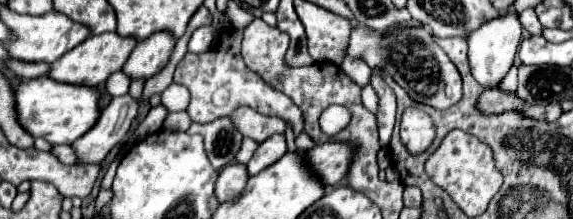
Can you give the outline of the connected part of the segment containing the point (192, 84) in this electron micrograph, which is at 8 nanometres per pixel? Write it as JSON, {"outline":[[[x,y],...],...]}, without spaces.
{"outline":[[[231,30],[227,34],[221,34],[217,48],[203,54],[187,52],[185,58],[177,64],[175,82],[183,84],[191,92],[191,102],[187,106],[187,114],[191,116],[191,120],[205,124],[213,122],[219,116],[229,116],[231,110],[239,106],[249,106],[259,114],[277,116],[291,122],[295,134],[299,134],[303,130],[301,110],[291,102],[291,98],[287,98],[279,90],[273,90],[255,72],[251,72],[245,66],[239,48],[241,48],[241,30]]]}

